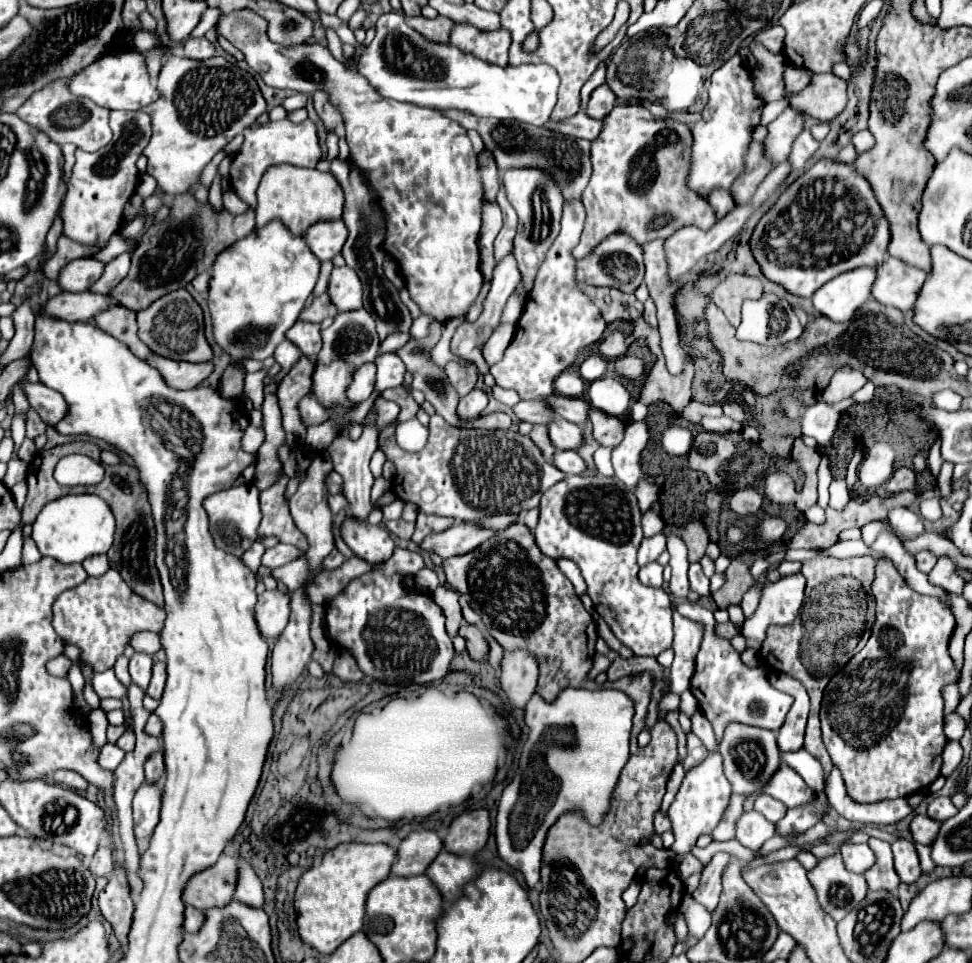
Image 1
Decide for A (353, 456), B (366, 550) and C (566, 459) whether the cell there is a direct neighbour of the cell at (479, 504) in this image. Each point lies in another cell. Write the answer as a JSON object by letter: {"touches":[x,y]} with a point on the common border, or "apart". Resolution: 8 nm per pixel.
{"A":{"touches":[378,440]},"B":"apart","C":{"touches":[559,469]}}

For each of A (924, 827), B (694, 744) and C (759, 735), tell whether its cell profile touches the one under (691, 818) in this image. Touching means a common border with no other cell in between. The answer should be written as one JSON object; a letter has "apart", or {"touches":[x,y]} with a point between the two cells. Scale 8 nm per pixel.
{"A":"apart","B":{"touches":[697,763]},"C":{"touches":[724,774]}}

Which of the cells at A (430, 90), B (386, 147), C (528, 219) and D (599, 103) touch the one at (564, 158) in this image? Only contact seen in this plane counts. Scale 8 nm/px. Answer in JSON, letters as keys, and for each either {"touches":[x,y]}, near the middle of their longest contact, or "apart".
{"A":{"touches":[494,117]},"B":{"touches":[455,120]},"C":{"touches":[544,173]},"D":"apart"}

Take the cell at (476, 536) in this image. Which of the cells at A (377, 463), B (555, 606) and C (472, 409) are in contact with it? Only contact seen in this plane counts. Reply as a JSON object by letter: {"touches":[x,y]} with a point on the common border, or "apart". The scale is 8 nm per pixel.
{"A":"apart","B":{"touches":[471,549]},"C":"apart"}

